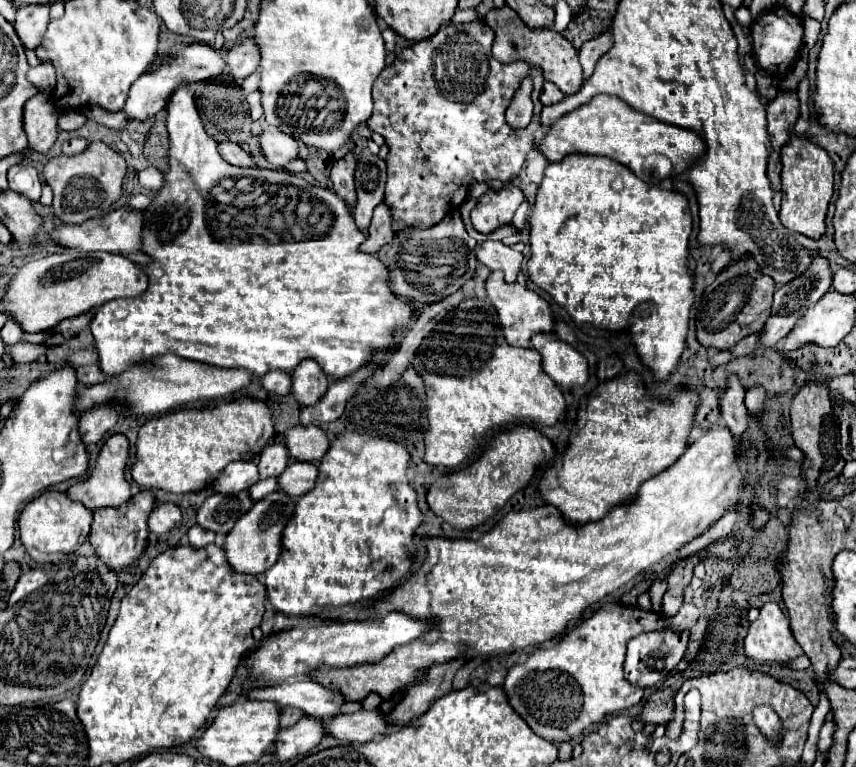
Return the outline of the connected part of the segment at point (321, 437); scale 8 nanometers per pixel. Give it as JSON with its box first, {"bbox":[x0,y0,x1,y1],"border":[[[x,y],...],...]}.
{"bbox":[284,426,330,464],"border":[[[296,426],[284,432],[284,442],[296,460],[318,464],[328,452],[330,440],[320,426]]]}

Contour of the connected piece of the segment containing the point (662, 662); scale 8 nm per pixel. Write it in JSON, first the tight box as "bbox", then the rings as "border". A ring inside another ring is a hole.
{"bbox":[624,626,690,688],"border":[[[666,626],[660,632],[648,632],[648,634],[640,634],[640,636],[632,638],[628,642],[628,652],[626,652],[626,662],[624,662],[624,678],[628,682],[640,686],[640,688],[656,686],[684,658],[684,652],[686,652],[686,646],[688,646],[688,636],[690,636],[688,632],[676,634]]]}

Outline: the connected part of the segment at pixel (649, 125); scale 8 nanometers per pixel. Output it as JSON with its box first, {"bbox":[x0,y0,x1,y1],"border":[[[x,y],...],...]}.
{"bbox":[538,94,704,178],"border":[[[600,94],[600,96],[594,96],[588,104],[568,112],[556,124],[552,124],[550,132],[538,144],[538,148],[550,162],[558,162],[564,156],[574,154],[574,152],[608,156],[608,158],[628,166],[640,178],[648,178],[644,174],[646,156],[664,154],[672,162],[674,172],[680,174],[680,172],[686,172],[688,166],[692,166],[692,162],[696,162],[696,158],[700,158],[700,154],[704,154],[704,140],[700,138],[700,134],[696,134],[692,130],[672,126],[672,124],[660,122],[656,118],[650,118],[646,114],[640,114],[640,112],[632,110],[620,98]]]}

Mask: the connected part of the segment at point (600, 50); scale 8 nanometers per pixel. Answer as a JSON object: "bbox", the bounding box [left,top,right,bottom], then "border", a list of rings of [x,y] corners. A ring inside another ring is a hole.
{"bbox":[578,32,612,78],"border":[[[608,32],[596,36],[594,40],[584,42],[584,46],[578,50],[580,64],[582,64],[582,70],[584,70],[584,78],[590,78],[590,76],[592,76],[598,58],[600,58],[604,52],[608,52],[610,46],[612,46],[612,38],[610,38]]]}

